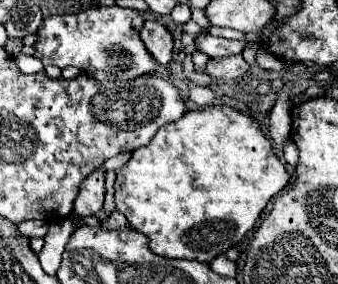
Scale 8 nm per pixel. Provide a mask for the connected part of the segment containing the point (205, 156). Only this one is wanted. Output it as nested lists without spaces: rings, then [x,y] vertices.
[[[201,107],[187,111],[181,119],[161,127],[149,145],[133,151],[131,159],[115,171],[115,203],[129,225],[147,235],[149,249],[169,259],[195,259],[211,263],[255,227],[269,199],[291,179],[273,151],[261,127],[231,107]]]

